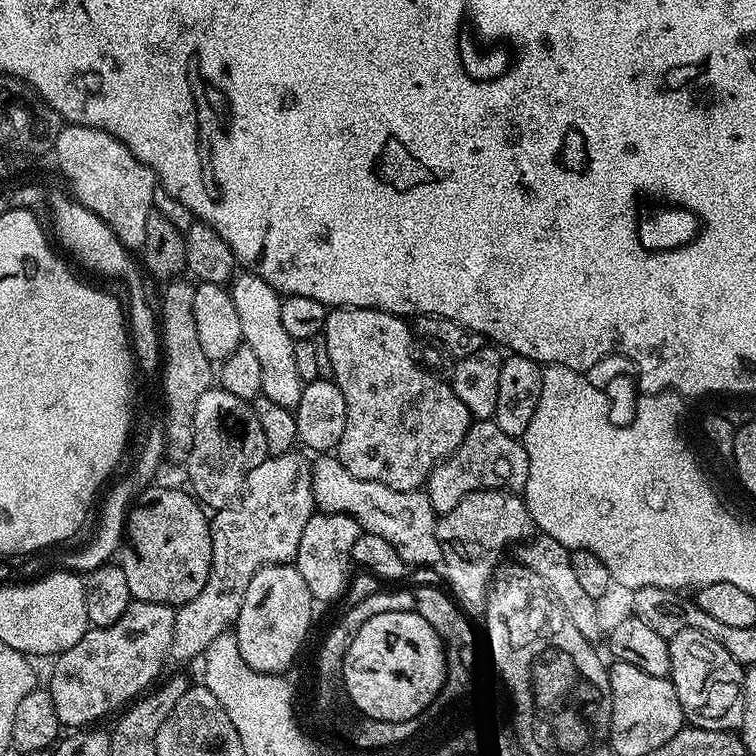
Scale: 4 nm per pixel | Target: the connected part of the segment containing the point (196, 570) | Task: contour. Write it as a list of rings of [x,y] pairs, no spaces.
[[[149,486],[135,497],[128,511],[126,539],[118,563],[126,574],[133,600],[179,606],[198,598],[212,565],[212,526],[210,516],[191,491]]]

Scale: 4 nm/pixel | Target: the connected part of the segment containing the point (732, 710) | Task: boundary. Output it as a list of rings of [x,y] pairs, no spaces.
[[[687,628],[668,640],[670,654],[670,679],[684,707],[685,721],[693,728],[730,732],[739,729],[743,720],[745,669],[720,643],[703,632]]]

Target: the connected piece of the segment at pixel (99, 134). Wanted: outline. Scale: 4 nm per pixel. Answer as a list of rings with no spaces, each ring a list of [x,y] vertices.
[[[68,124],[58,134],[59,153],[54,157],[66,176],[73,197],[85,208],[98,215],[129,250],[141,249],[146,238],[146,218],[153,207],[153,194],[158,187],[155,172],[109,132],[94,129],[89,124]]]

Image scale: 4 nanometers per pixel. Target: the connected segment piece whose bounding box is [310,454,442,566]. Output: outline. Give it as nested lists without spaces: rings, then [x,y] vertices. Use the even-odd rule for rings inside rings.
[[[324,454],[317,464],[311,465],[312,503],[322,512],[344,512],[359,522],[361,529],[386,538],[403,558],[405,565],[436,564],[442,561],[442,550],[436,533],[438,514],[430,506],[427,491],[390,490],[382,482],[370,482],[366,478],[354,478],[342,466],[335,455]]]

